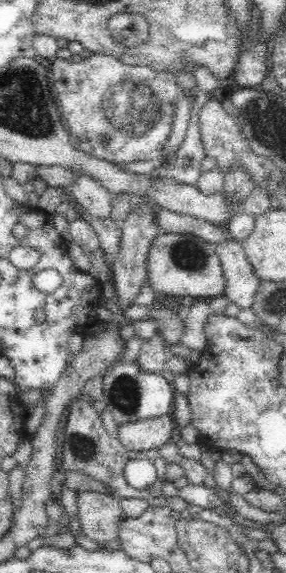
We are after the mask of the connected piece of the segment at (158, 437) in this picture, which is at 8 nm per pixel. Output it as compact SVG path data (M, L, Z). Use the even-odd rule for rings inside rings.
M173 413L135 422L117 423L116 436L127 450L153 450L169 440L175 426Z

